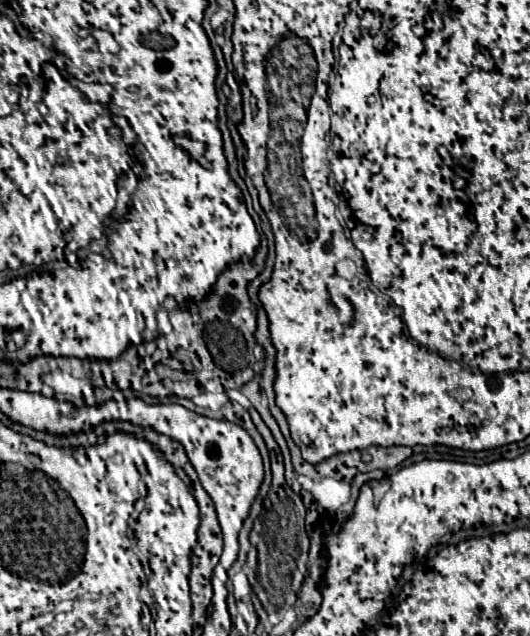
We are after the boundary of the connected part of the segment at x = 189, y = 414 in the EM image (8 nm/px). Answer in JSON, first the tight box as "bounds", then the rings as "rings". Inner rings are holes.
{"bounds":[125,397,263,569],"rings":[[[137,397],[127,401],[125,417],[135,425],[153,427],[155,431],[177,439],[185,447],[187,457],[189,457],[191,465],[195,467],[203,489],[211,495],[211,499],[215,503],[217,517],[219,517],[221,529],[223,529],[224,543],[219,565],[223,569],[229,569],[233,565],[233,561],[237,557],[237,549],[239,549],[237,533],[239,533],[243,519],[247,517],[249,507],[251,507],[251,503],[259,491],[259,485],[263,481],[263,461],[261,461],[261,455],[259,455],[253,439],[249,437],[249,433],[235,423],[197,415],[195,411],[189,411],[177,403],[147,405],[143,399],[137,399]]]}

